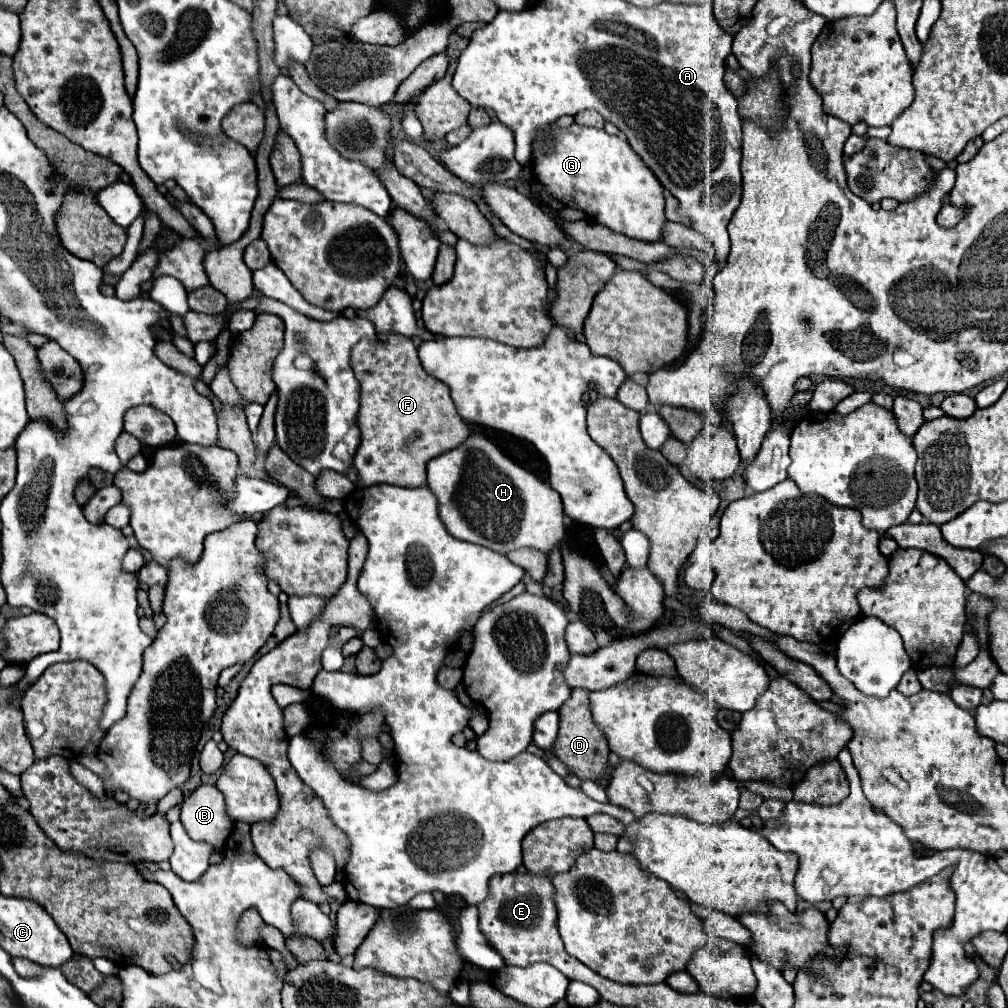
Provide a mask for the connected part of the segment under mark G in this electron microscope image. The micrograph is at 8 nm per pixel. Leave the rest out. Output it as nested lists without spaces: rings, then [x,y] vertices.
[[[572,124],[570,128],[560,128],[552,136],[552,150],[544,152],[544,148],[534,148],[534,174],[538,182],[548,190],[550,196],[554,196],[560,204],[568,208],[578,208],[586,212],[588,218],[594,222],[602,222],[614,232],[626,234],[636,240],[644,242],[656,242],[662,238],[666,216],[664,216],[664,188],[654,176],[654,172],[642,162],[642,158],[632,152],[632,146],[622,136],[610,136],[606,130],[588,128]]]

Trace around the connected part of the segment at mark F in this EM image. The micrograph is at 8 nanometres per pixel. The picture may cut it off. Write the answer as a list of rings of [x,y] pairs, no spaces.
[[[394,332],[388,334],[386,342],[362,338],[352,348],[350,364],[356,374],[356,380],[360,382],[360,410],[356,418],[356,424],[360,428],[360,444],[354,454],[354,468],[358,470],[360,484],[370,486],[370,484],[386,482],[404,488],[424,486],[428,460],[432,456],[456,448],[458,444],[462,444],[462,440],[466,440],[466,436],[470,436],[470,428],[454,408],[448,386],[436,380],[434,376],[426,374],[418,360],[414,342]]]

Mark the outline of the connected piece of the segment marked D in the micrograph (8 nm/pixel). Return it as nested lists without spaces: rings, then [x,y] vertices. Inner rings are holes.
[[[572,690],[570,698],[562,704],[560,714],[560,728],[558,738],[552,746],[552,754],[562,760],[568,770],[578,776],[580,780],[602,780],[608,772],[608,742],[604,732],[594,724],[590,716],[590,702],[588,702],[588,690]]]

